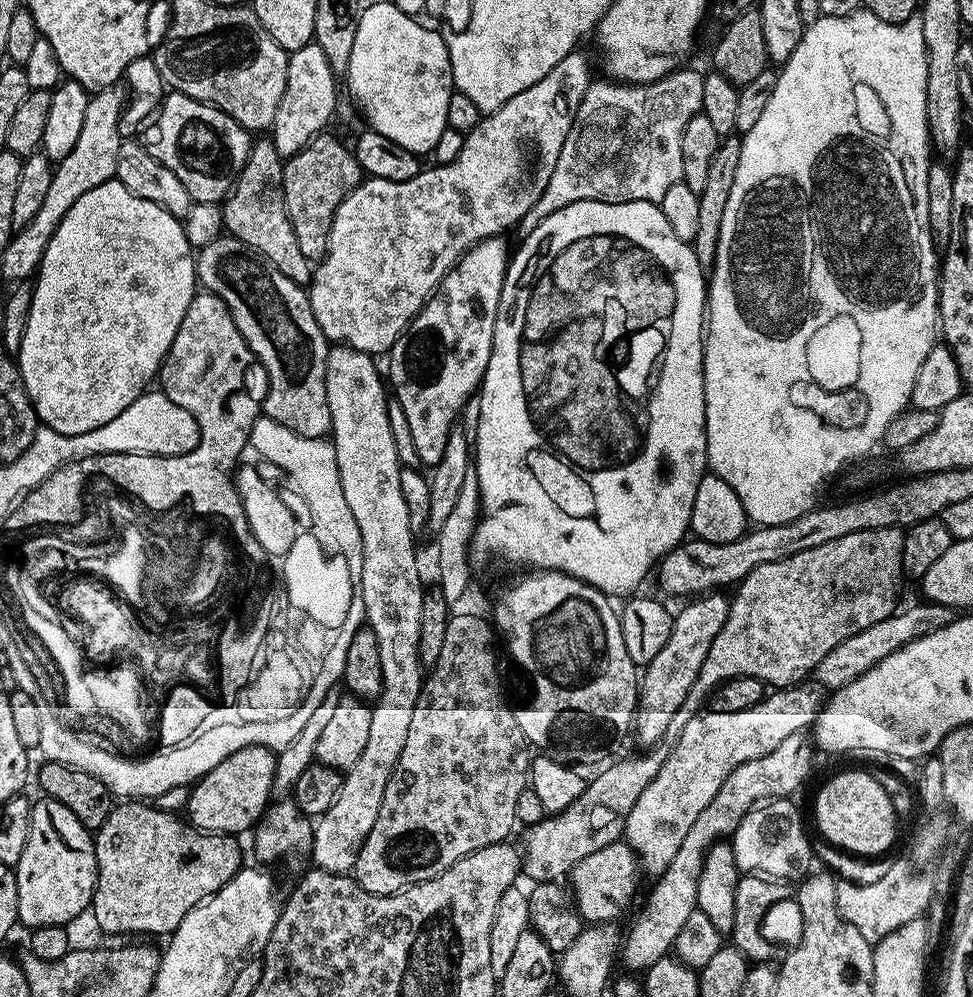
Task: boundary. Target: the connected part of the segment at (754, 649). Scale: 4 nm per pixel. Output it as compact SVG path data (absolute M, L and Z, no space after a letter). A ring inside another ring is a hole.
M883 528L882 530L858 530L858 534L846 534L846 538L838 538L834 542L826 542L823 546L814 546L814 550L802 550L802 554L794 554L794 558L782 558L782 562L766 562L762 566L754 566L746 578L735 585L736 597L731 597L728 605L728 617L722 630L718 630L718 638L710 646L710 654L706 654L706 662L702 662L702 670L698 670L698 678L694 678L694 686L690 686L690 694L686 694L686 702L682 702L681 713L695 714L705 707L706 701L720 684L732 680L736 676L749 676L763 680L765 685L773 689L796 686L801 683L803 676L808 677L815 671L818 662L838 646L838 642L846 642L858 630L866 630L866 626L874 626L874 622L882 622L882 618L891 616L897 611L900 580L905 579L904 563L902 562L902 546L904 545L904 532L898 528Z

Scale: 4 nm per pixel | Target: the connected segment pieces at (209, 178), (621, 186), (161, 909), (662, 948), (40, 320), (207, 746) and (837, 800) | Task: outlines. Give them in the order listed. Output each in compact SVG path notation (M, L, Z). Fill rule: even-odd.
M169 91L154 119L144 125L142 143L146 154L150 154L150 158L158 158L158 162L162 162L166 170L174 170L174 174L178 174L178 182L186 186L193 201L220 204L232 191L236 176L242 170L254 140L247 128L234 122L234 118L230 118L213 104L203 104L200 100L190 98L181 92Z
M676 69L670 75L648 84L628 85L610 80L594 80L590 83L582 102L579 103L570 133L563 142L550 182L534 207L520 219L514 230L515 235L518 234L519 239L528 237L538 222L578 201L600 201L608 205L625 204L630 201L660 204L670 186L681 183L684 177L682 134L685 133L691 118L701 113L705 75L696 70L686 69Z
M120 802L110 818L95 829L96 888L92 891L90 916L104 932L149 932L167 937L206 898L210 898L242 867L240 844L235 835L201 832L175 812L163 812L148 802Z
M804 732L790 734L790 738L786 738L768 754L762 754L760 758L754 758L750 762L742 762L742 766L738 766L730 774L730 778L722 782L710 806L706 806L706 810L702 810L702 814L694 818L694 826L690 826L690 834L682 838L682 846L678 846L678 854L674 854L670 866L666 866L662 875L655 877L653 884L656 885L653 886L644 909L633 922L632 929L623 937L622 962L624 958L624 964L628 967L625 969L636 974L643 973L654 966L658 958L673 951L686 918L697 911L698 878L702 878L702 866L708 848L731 837L742 818L746 818L746 814L757 807L758 802L788 798L793 795L791 792L798 791L812 768L812 752L814 753L813 745Z
M115 178L102 182L102 186L94 186L94 190L86 190L86 194L82 194L82 198L78 198L78 202L74 202L74 206L66 210L66 218L58 222L58 230L54 230L34 276L30 318L26 322L26 334L22 338L18 363L20 377L36 411L37 421L58 434L73 436L98 430L98 426L106 426L106 422L118 418L118 414L122 414L126 406L130 406L139 396L149 391L151 384L148 383L151 380L153 383L159 377L160 368L174 342L174 334L178 334L178 326L182 326L182 318L186 318L186 310L197 291L196 257L184 233L181 217L170 214L154 202L146 202L146 198L138 198L138 194L130 194L130 190L126 190L126 186L122 186L122 182Z
M359 590L354 592L354 602L350 602L350 614L346 614L345 621L341 628L335 633L335 640L327 645L323 653L328 657L328 663L319 661L316 677L307 685L303 693L299 707L294 709L289 717L281 718L272 722L246 722L242 721L225 728L213 728L211 732L200 736L195 743L186 748L177 749L176 752L164 753L164 756L157 756L153 760L144 757L127 760L124 756L115 756L112 752L96 746L86 739L78 736L69 725L61 723L57 718L55 709L50 707L43 696L34 696L32 688L28 688L28 695L34 699L34 705L40 719L40 742L37 749L42 752L46 762L62 762L63 765L74 767L76 770L83 770L91 774L98 782L102 782L112 791L116 798L155 798L158 794L166 794L173 786L191 786L200 780L218 762L226 762L230 754L238 754L238 750L246 750L246 746L266 746L271 752L279 754L294 742L294 738L306 727L310 714L344 679L344 667L346 666L346 652L350 647L351 639L360 627L364 626L364 603ZM337 683L337 685L336 685Z
M840 772L820 788L816 796L816 824L832 844L857 852L860 856L876 856L896 840L898 817L886 790L878 786L875 775L869 772Z

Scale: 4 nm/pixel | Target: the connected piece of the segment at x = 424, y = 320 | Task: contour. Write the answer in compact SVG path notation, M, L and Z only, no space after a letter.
M503 235L491 236L465 252L463 258L444 275L438 291L424 303L424 309L412 319L404 335L394 342L392 351L387 353L386 376L394 399L402 406L402 410L406 410L410 439L418 449L421 465L435 466L442 462L446 438L450 438L450 429L457 423L456 415L463 410L464 403L471 396L473 399L477 395L480 385L484 383L486 366L494 346L494 326L500 295L510 259L510 248L508 252L508 244L504 239Z

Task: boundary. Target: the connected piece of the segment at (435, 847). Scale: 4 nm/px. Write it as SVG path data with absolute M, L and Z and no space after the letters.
M460 612L449 615L446 626L446 642L442 642L442 654L438 654L438 662L425 675L424 684L420 687L418 702L414 706L414 715L410 721L410 731L406 733L406 746L402 746L402 754L398 754L398 763L394 766L394 774L390 774L390 782L386 782L386 794L382 794L382 806L378 809L378 818L366 834L366 842L362 842L362 850L358 854L358 862L354 869L354 879L361 888L379 896L389 896L401 892L412 884L421 884L442 870L450 870L454 862L474 854L491 844L503 844L509 839L512 828L517 827L514 810L518 803L518 794L530 784L530 745L525 740L522 730L516 721L516 712L508 709L504 696L500 693L500 672L496 669L496 652L498 656L498 636L493 625L487 619L475 616L472 612Z

